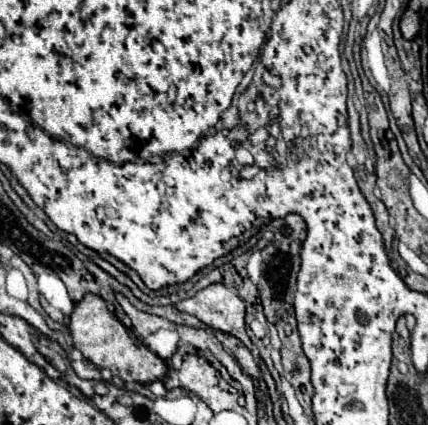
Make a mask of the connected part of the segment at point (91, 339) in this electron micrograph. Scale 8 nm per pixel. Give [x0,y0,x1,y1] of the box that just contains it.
[69,295,167,383]

